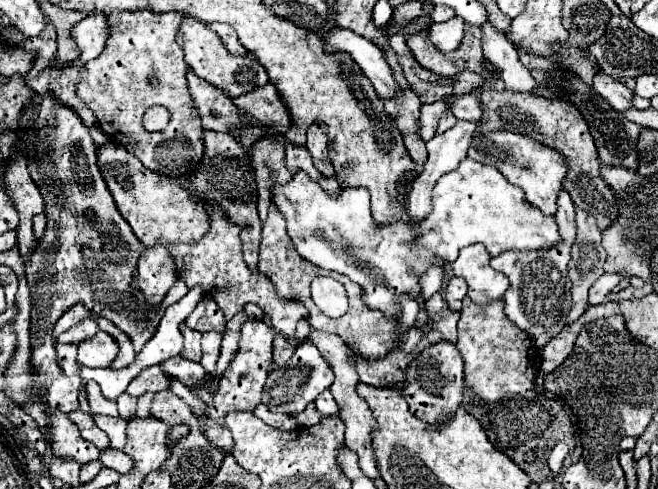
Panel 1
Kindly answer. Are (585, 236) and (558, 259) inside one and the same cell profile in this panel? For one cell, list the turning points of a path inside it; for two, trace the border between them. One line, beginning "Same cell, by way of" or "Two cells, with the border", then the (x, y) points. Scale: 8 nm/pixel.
Two cells, with the border (565, 326), (572, 300), (571, 283), (567, 274), (567, 268), (569, 267), (571, 257), (571, 246), (576, 238), (575, 216), (577, 208)

